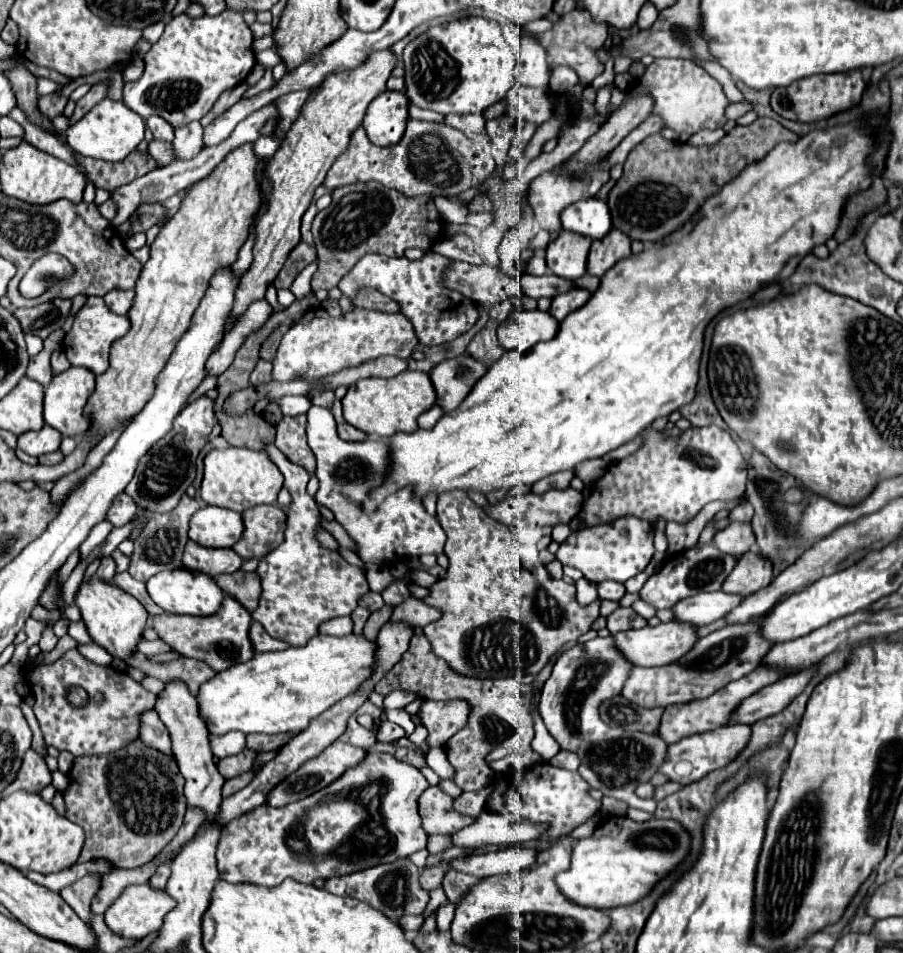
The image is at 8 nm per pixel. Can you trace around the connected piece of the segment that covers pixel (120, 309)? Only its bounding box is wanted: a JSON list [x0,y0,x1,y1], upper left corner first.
[104,288,134,314]

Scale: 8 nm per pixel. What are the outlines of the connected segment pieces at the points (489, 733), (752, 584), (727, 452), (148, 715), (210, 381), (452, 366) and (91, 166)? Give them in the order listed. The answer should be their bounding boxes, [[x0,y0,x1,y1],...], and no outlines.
[[374,636,534,790],[722,552,772,598],[580,424,746,526],[140,710,170,754],[186,376,218,405],[430,352,488,412],[76,150,156,192]]

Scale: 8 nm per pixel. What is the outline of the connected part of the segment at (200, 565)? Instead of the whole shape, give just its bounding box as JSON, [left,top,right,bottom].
[182,540,242,576]

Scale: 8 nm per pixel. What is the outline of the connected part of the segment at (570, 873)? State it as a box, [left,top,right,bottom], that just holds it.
[554,816,690,910]

